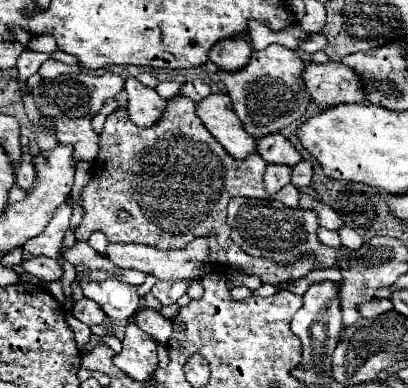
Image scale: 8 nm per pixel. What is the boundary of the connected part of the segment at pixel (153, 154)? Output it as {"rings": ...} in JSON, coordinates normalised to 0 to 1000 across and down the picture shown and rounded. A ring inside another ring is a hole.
{"rings":[[[424,247],[409,258],[409,278],[400,289],[395,314],[365,325],[365,330],[331,330],[316,309],[306,284],[287,284],[262,299],[257,330],[248,340],[243,366],[243,402],[238,428],[228,428],[223,469],[203,485],[203,536],[208,562],[184,593],[189,619],[213,619],[223,598],[248,593],[257,598],[267,624],[336,624],[360,629],[375,639],[404,639],[404,644],[444,644],[478,613],[507,613],[512,619],[512,665],[547,691],[581,696],[596,706],[625,706],[650,732],[694,732],[718,727],[743,711],[752,711],[762,696],[787,696],[792,680],[772,670],[772,660],[748,655],[708,680],[679,680],[664,665],[625,665],[600,655],[561,608],[561,577],[556,577],[556,526],[571,505],[600,505],[600,510],[659,510],[659,500],[645,485],[645,443],[650,443],[650,412],[640,412],[635,397],[615,397],[610,412],[576,412],[566,407],[551,381],[512,345],[512,335],[493,320],[483,299],[483,268],[478,258],[463,258],[458,247]],[[306,541],[321,552],[321,562],[297,577],[287,572],[287,546]]]}

